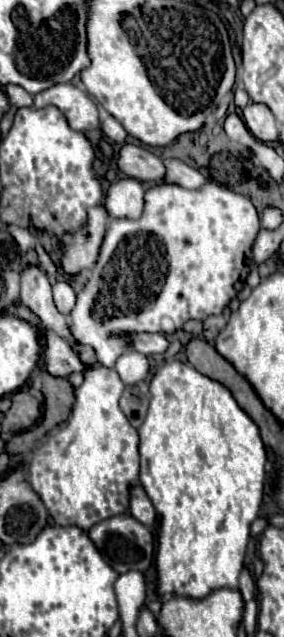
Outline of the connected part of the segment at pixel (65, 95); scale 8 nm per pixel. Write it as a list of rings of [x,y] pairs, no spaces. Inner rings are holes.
[[[60,83],[58,87],[50,87],[50,91],[38,93],[34,97],[34,105],[56,105],[66,115],[70,127],[78,131],[90,131],[100,127],[100,111],[96,101],[84,89],[72,83]]]

